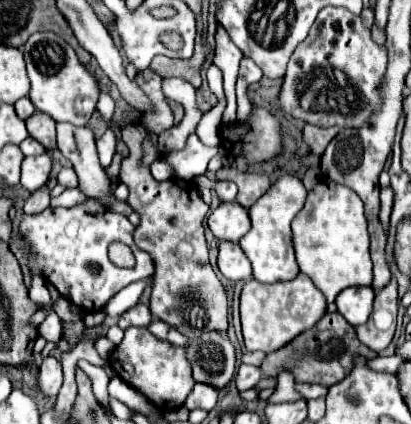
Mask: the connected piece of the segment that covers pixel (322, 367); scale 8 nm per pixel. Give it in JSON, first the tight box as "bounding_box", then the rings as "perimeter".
{"bounding_box":[261,314,377,386],"perimeter":[[[325,314],[321,322],[317,322],[311,330],[299,334],[293,342],[283,346],[277,352],[271,352],[263,364],[261,370],[265,376],[277,376],[281,370],[289,370],[297,382],[311,382],[311,384],[323,384],[323,386],[333,386],[341,382],[347,374],[349,368],[353,368],[353,362],[357,356],[363,358],[375,358],[377,354],[369,348],[365,348],[357,334],[355,328],[339,314]]]}

